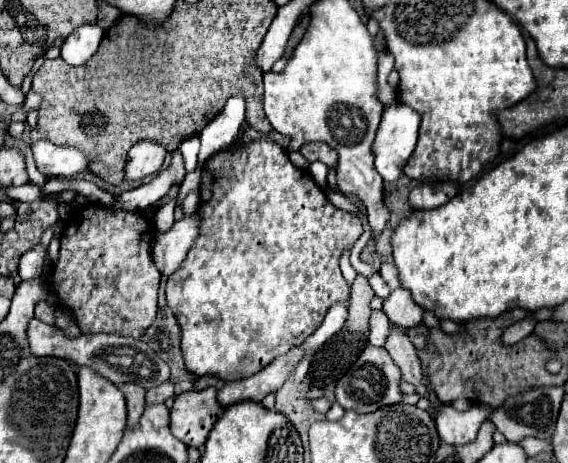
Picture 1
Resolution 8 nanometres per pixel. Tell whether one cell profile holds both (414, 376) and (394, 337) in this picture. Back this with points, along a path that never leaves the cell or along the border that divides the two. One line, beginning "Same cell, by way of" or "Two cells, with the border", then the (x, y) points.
Same cell, by way of (411, 378)

